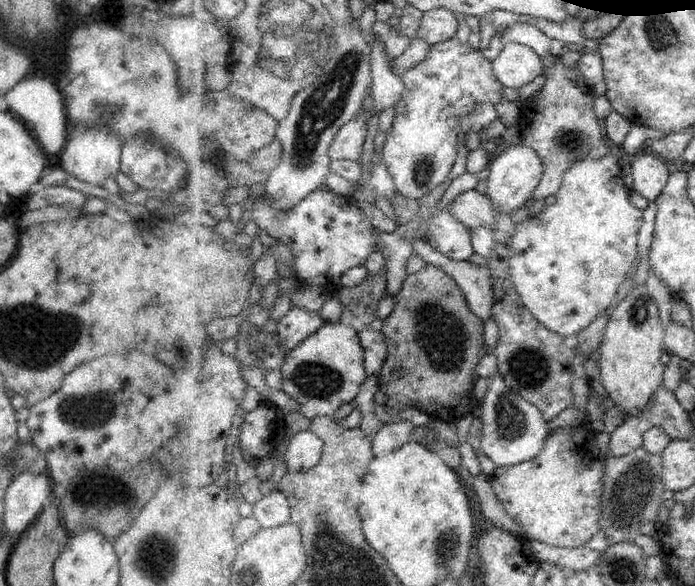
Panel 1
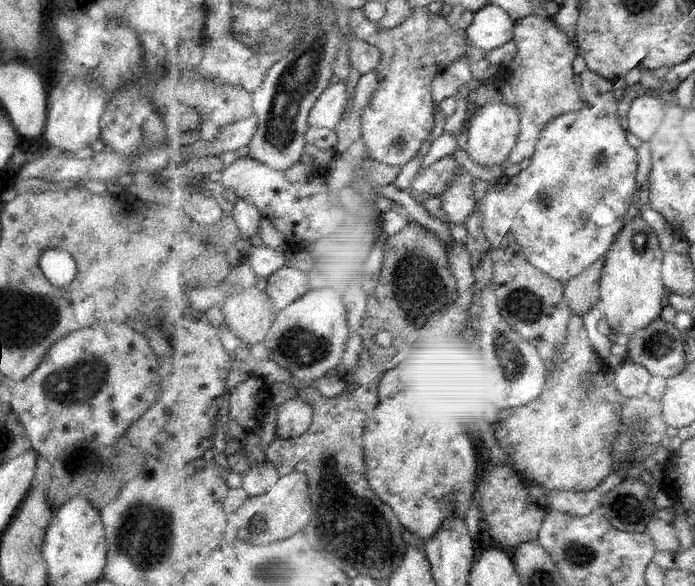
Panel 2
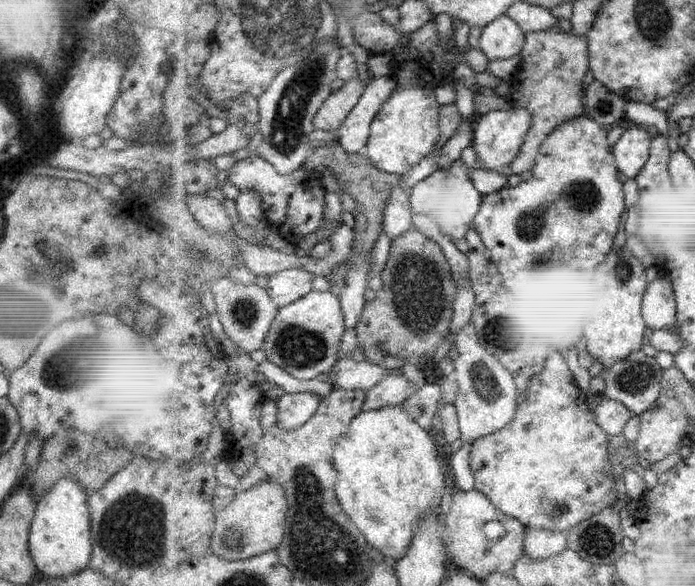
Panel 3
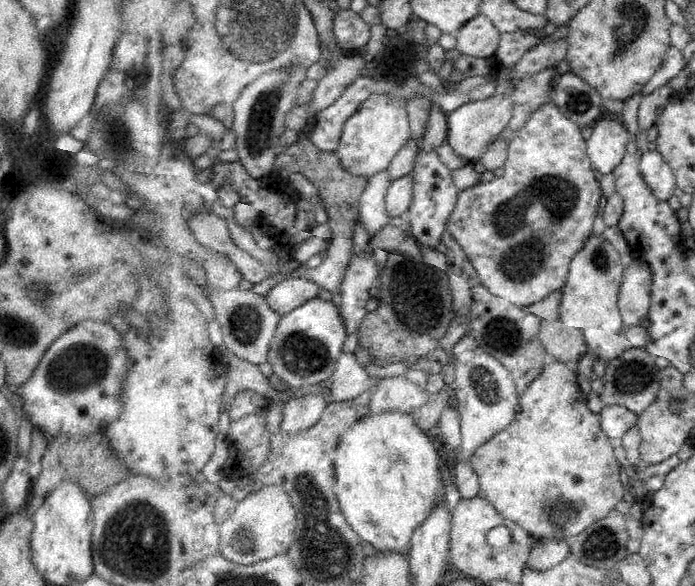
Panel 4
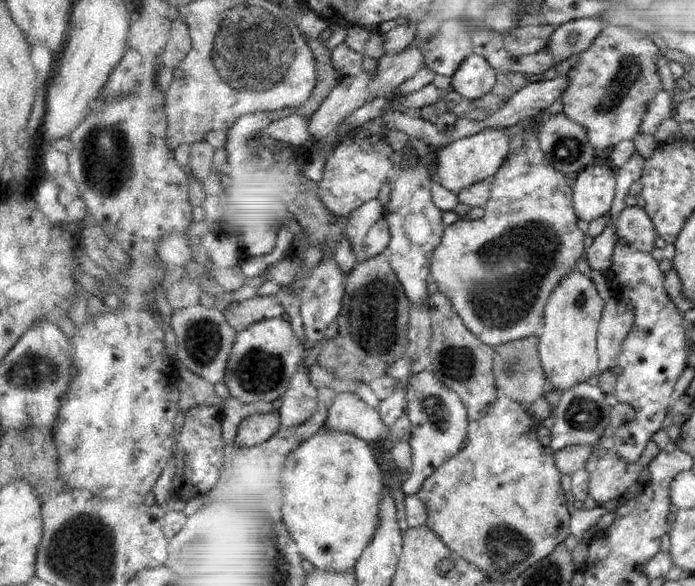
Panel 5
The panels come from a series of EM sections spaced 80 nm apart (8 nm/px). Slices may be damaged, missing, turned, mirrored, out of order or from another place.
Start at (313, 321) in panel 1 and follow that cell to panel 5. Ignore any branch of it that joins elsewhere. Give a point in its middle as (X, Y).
(263, 308)

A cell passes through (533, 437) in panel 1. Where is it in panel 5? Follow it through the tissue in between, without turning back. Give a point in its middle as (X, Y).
(441, 425)

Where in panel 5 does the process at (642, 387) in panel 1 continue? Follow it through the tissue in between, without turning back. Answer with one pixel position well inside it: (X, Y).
(574, 314)

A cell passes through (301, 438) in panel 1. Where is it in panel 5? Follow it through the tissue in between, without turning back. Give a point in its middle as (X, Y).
(257, 430)

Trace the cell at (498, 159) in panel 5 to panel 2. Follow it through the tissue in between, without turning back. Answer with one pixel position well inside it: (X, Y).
(495, 131)

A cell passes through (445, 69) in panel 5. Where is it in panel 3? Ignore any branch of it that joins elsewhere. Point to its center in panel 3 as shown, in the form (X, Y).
(484, 3)

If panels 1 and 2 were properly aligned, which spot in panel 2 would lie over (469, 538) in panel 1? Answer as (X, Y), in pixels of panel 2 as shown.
(475, 484)

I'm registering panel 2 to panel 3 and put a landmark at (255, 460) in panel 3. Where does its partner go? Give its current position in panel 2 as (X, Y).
(263, 458)

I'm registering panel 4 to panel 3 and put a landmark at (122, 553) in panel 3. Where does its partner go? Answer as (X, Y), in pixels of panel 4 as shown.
(127, 567)

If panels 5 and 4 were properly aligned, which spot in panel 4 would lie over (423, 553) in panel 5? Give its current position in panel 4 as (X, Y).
(477, 523)

